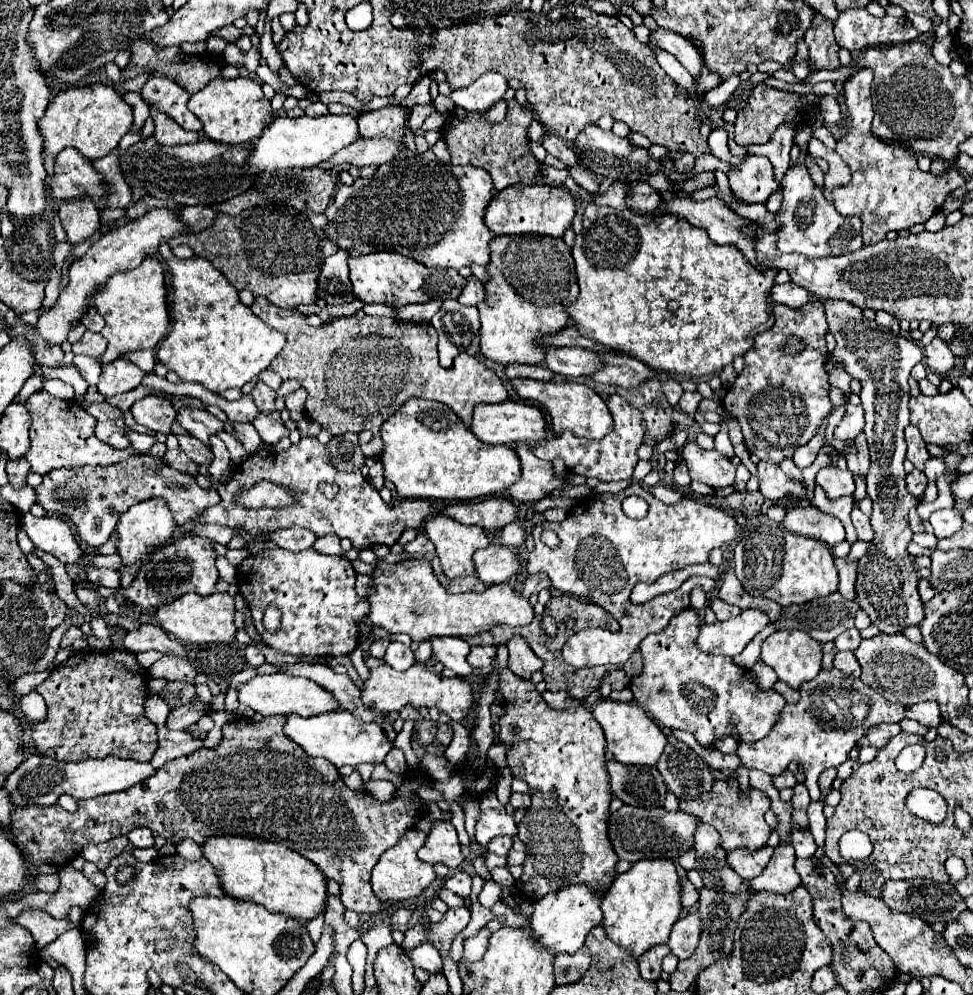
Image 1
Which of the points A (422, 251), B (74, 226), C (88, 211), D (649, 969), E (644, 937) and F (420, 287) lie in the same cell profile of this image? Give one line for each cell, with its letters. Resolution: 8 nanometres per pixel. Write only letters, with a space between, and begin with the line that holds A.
A
B C
D
E
F

